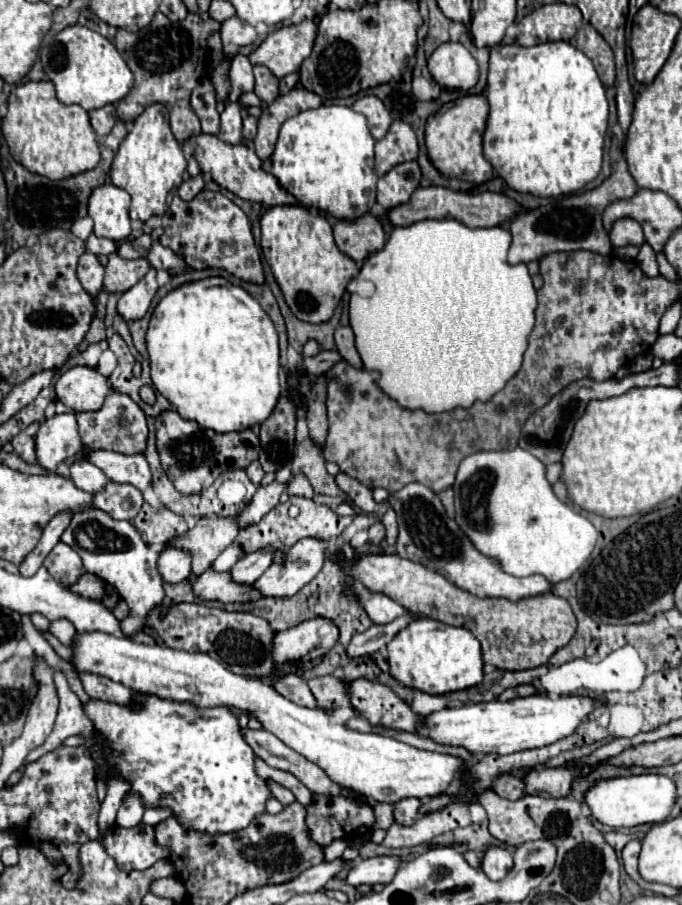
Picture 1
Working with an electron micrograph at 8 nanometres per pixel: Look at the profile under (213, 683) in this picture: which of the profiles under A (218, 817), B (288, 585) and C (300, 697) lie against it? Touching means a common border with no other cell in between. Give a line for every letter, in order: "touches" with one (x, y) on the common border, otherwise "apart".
A: touches (187, 702)
B: apart
C: touches (288, 698)

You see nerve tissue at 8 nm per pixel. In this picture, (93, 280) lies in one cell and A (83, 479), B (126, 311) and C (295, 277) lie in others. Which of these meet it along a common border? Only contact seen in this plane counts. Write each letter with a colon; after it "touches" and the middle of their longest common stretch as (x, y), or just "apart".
A: apart
B: apart
C: apart

